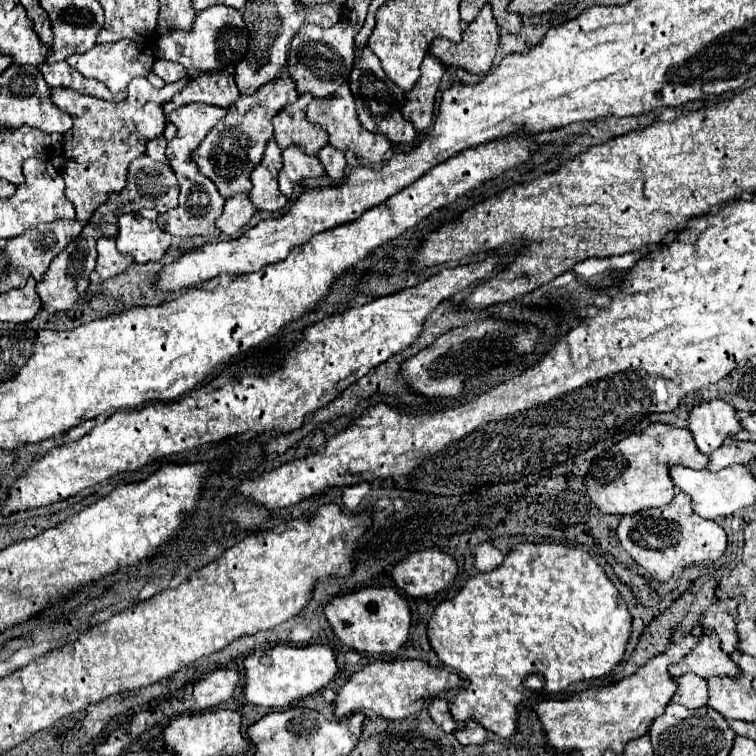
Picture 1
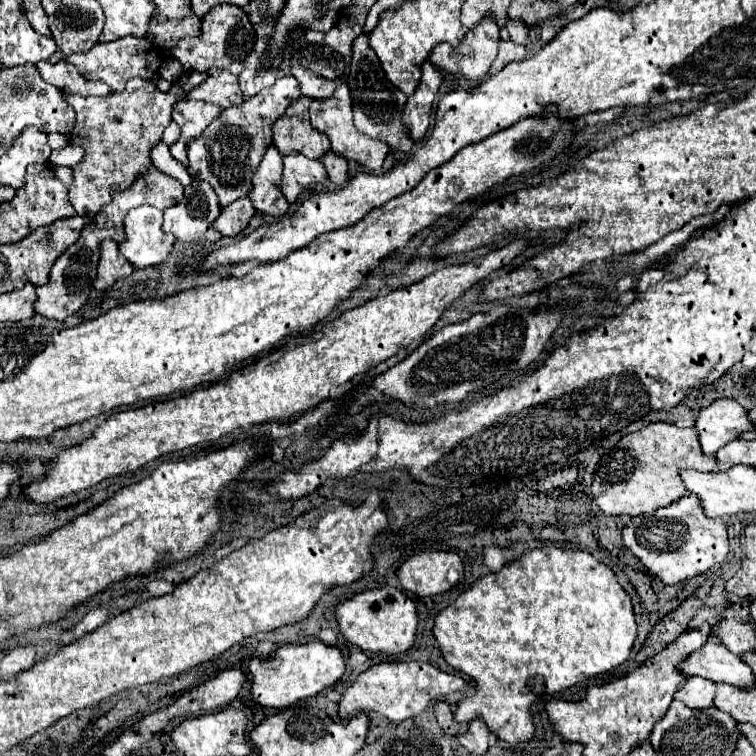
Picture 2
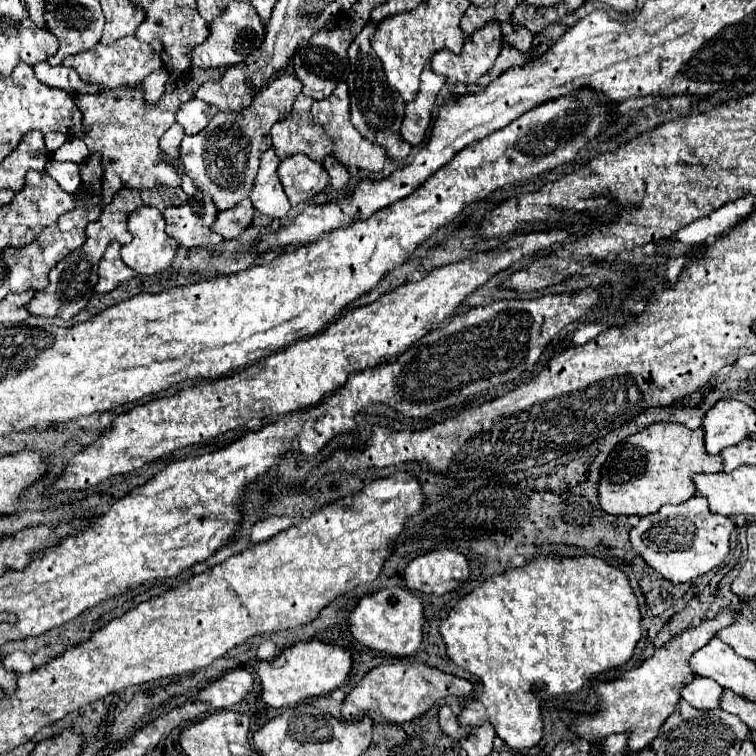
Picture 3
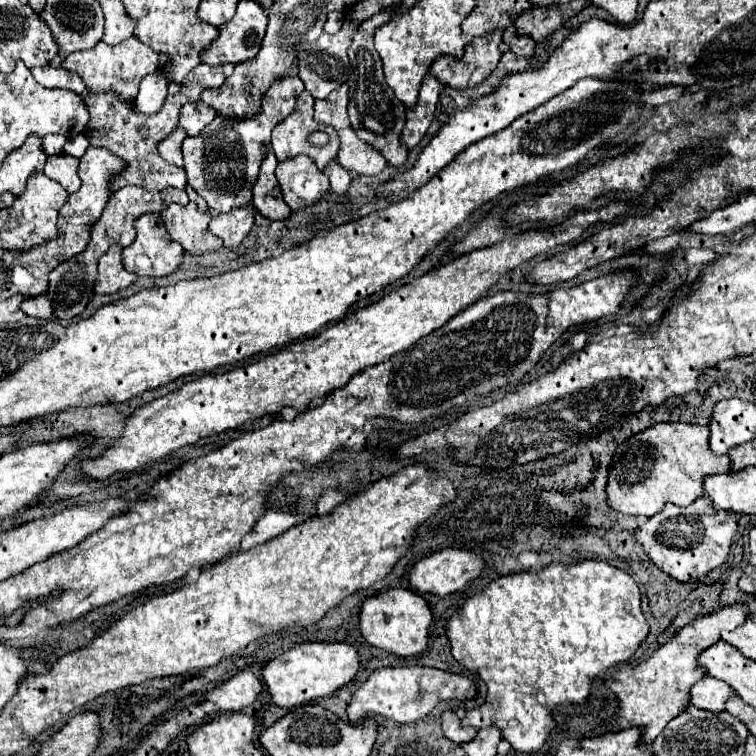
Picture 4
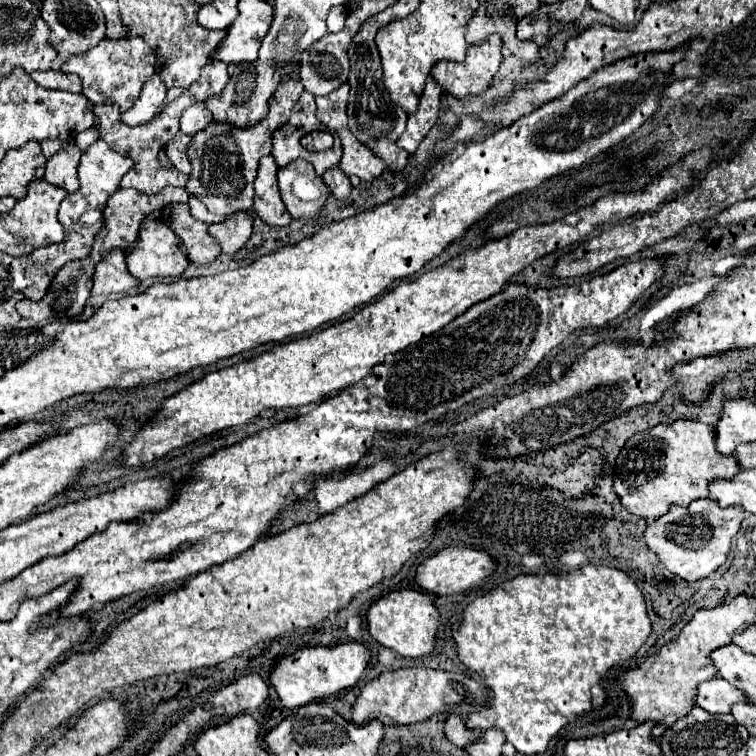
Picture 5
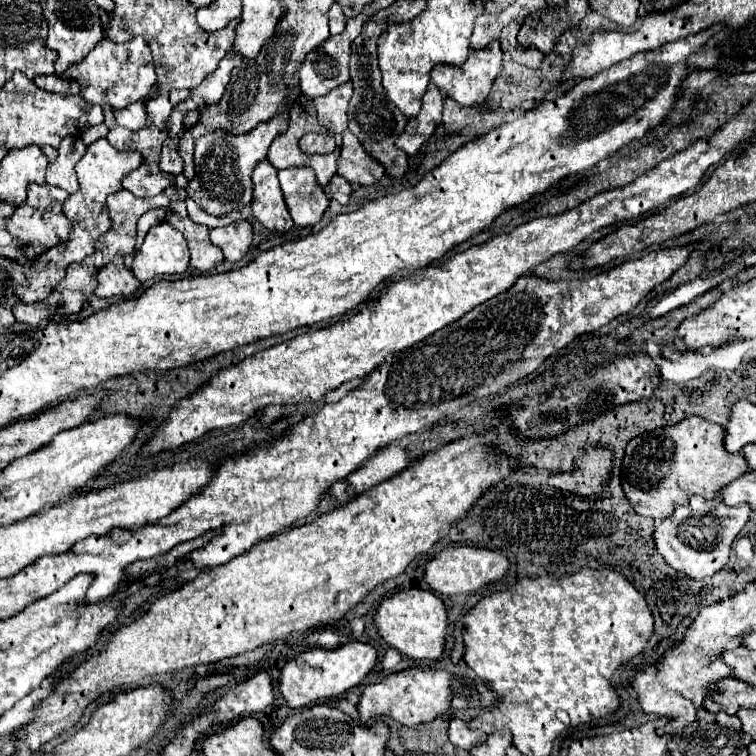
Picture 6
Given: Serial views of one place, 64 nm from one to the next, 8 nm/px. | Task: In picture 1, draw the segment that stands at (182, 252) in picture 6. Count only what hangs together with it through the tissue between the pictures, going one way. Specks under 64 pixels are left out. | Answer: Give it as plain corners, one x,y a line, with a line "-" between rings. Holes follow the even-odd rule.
138,210
118,216
118,250
130,254
138,264
160,260
170,246
172,236
158,228
156,216
158,212
154,210

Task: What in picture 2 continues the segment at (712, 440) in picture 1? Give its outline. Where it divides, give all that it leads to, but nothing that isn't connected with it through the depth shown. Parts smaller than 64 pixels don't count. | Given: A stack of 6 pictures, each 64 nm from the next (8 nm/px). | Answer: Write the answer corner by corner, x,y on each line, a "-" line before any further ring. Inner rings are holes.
722,398
700,410
696,418
696,430
702,452
716,454
718,448
730,440
736,440
742,432
752,430
752,422
736,400

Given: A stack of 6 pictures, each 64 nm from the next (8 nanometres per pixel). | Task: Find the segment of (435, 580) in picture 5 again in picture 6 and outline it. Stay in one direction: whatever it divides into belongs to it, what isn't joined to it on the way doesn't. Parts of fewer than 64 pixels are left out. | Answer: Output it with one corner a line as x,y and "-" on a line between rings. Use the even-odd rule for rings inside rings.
458,546
458,548
446,548
436,558
432,558
424,568
424,580
426,584
438,592
438,594
470,594
480,590
482,586
500,580
508,570
508,558
476,546

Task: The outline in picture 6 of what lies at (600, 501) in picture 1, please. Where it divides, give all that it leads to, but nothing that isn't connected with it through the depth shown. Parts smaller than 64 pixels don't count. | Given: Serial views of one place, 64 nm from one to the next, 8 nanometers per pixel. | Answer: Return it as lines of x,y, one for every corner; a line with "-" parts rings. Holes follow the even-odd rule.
690,416
674,426
656,428
632,438
622,458
620,484
636,514
664,520
672,516
676,506
688,506
694,494
708,500
716,498
722,486
730,484
746,470
748,466
742,452
728,454
724,450
724,428
720,424

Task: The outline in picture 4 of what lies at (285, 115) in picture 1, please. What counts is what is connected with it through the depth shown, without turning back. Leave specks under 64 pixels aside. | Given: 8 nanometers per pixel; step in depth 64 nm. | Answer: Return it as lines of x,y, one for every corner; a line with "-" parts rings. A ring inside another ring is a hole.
302,92
296,100
294,112
272,130
272,150
280,162
298,154
306,154
322,170
338,154
338,136
330,132
330,142
322,148
308,144
308,136
316,130
322,130
322,126
312,118
312,106
314,98
308,96
308,92

